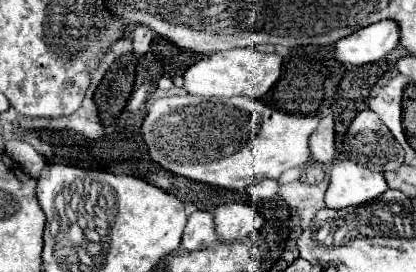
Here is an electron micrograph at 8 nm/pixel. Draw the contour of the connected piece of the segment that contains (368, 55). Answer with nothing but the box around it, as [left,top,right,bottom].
[335,21,397,65]

